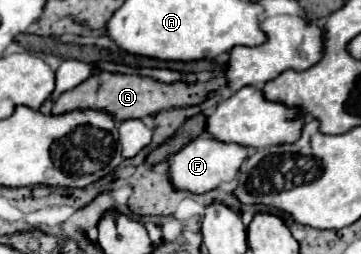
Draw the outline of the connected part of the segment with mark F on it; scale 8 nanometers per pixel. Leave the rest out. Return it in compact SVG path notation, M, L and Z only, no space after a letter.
M203 133L197 139L193 139L189 145L185 145L179 153L173 155L173 165L169 169L171 183L175 189L185 189L191 193L211 191L211 189L219 187L219 183L233 181L237 177L241 165L245 163L245 157L249 157L247 147L235 145L235 143L223 143L223 141L217 141L215 137L211 137L209 133Z

